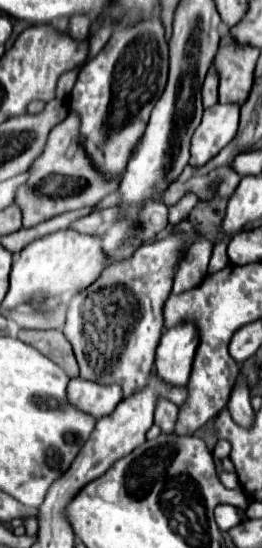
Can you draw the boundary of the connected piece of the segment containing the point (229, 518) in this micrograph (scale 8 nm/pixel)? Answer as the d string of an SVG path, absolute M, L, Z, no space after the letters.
M218 505L214 509L216 523L218 523L220 531L228 531L228 529L232 529L234 525L238 525L242 521L240 519L240 513L238 513L238 519L236 519L236 513L238 513L238 509L236 507L230 507L230 505Z

